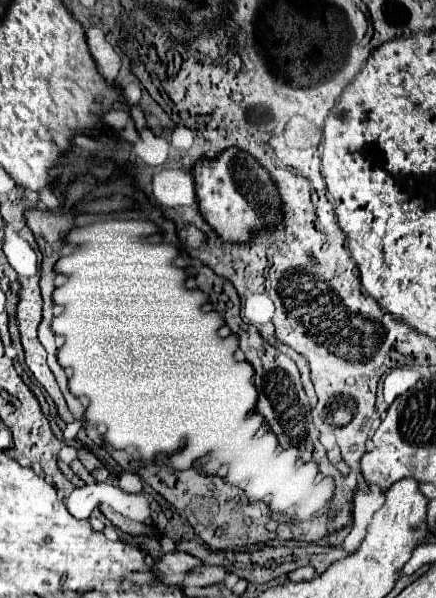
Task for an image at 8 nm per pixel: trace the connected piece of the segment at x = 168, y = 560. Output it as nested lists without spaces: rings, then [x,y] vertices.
[[[173,551],[173,553],[165,553],[153,569],[159,571],[159,573],[185,573],[185,571],[191,571],[193,567],[197,567],[197,565],[201,565],[199,559],[195,559],[187,553]]]

